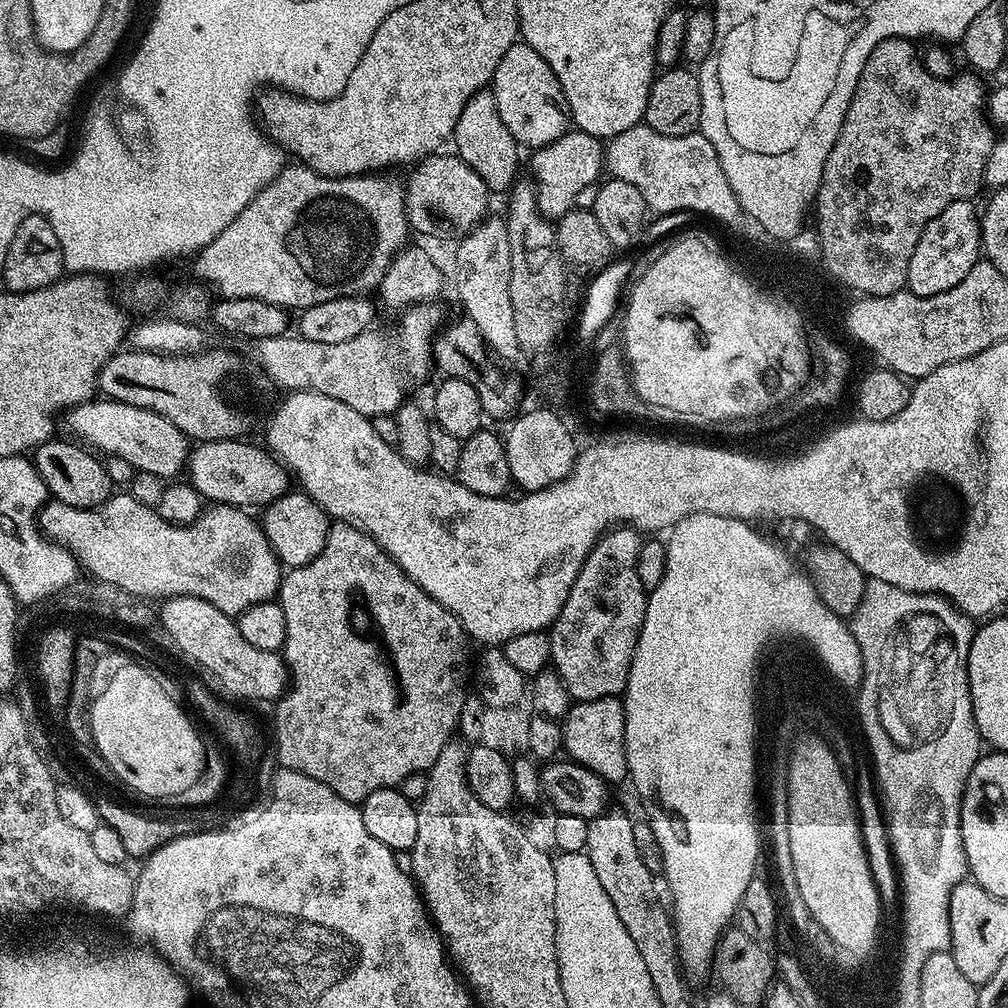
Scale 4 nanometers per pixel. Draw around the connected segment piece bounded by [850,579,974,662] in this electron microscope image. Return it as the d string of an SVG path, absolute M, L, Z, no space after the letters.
M869 579L862 602L858 606L858 610L855 614L850 617L852 634L856 639L858 650L862 654L864 662L870 662L873 658L877 629L885 626L886 618L901 613L917 612L917 610L937 612L940 617L943 617L944 621L947 621L948 628L953 631L953 635L956 638L956 645L958 645L957 658L960 662L967 661L968 647L972 641L974 624L969 617L959 612L949 600L945 600L943 596L937 596L927 592L907 592L901 588L892 588L890 582Z

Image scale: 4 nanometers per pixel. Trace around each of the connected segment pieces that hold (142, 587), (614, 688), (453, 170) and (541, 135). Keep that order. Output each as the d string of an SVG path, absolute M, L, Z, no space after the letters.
M113 494L108 497L108 501L99 504L96 508L71 508L66 506L61 500L52 500L45 503L38 513L38 525L41 533L53 544L63 545L73 556L79 567L86 573L91 574L97 581L102 583L112 583L121 587L122 590L129 591L130 594L141 598L151 598L150 596L160 596L159 598L167 598L170 596L197 596L206 602L210 602L210 606L218 606L218 610L222 610L226 615L233 618L239 617L250 606L254 606L258 602L266 602L273 599L279 593L280 582L282 579L282 565L280 560L274 554L274 550L270 546L270 542L266 538L263 527L259 523L256 524L251 520L249 513L243 508L237 508L235 504L212 504L205 507L196 519L188 524L171 524L166 522L156 513L155 507L138 502L131 494Z
M627 526L609 528L590 549L586 562L582 562L582 570L578 578L574 578L574 586L570 586L570 594L566 594L566 602L552 623L550 664L562 678L573 701L620 696L628 685L628 671L632 656L636 653L636 640L644 624L649 597L642 582L638 582L638 550L641 543L642 536L637 529Z
M433 154L424 157L411 169L404 184L404 214L413 233L437 236L448 240L467 236L481 220L489 215L490 193L486 182L466 166L455 154Z
M517 42L502 54L498 62L498 70L494 70L490 90L494 94L494 102L498 102L498 114L502 114L502 122L506 122L506 130L516 139L517 145L528 150L535 150L562 138L569 131L570 117L568 103L562 94L562 86L558 86L558 78L554 78L554 70L546 66L542 54L526 43Z

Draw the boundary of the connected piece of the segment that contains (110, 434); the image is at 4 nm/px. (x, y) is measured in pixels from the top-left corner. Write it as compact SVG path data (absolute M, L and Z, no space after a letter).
M93 398L85 404L75 404L67 409L62 424L73 432L71 435L81 445L105 457L117 456L118 459L125 460L136 472L176 478L179 477L176 476L179 472L181 475L185 471L188 463L189 437L180 432L178 426L174 426L174 422L170 422L162 414L154 414L138 406L123 404L121 400Z

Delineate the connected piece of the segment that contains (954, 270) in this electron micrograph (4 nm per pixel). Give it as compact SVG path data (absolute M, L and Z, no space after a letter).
M972 200L950 202L938 218L934 218L922 230L922 238L918 238L918 246L914 246L914 254L910 254L908 267L907 291L916 296L933 296L942 294L942 290L950 290L950 286L958 286L966 274L981 259L980 216Z

